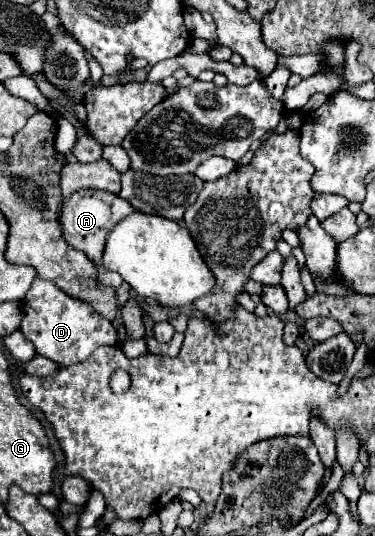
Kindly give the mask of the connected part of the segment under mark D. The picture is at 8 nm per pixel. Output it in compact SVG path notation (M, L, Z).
M44 279L32 281L32 287L22 301L22 311L24 319L20 331L34 343L40 355L60 363L62 367L86 361L98 347L116 345L118 341L118 333L108 319L100 317L86 301L68 297L68 293L64 293L58 285Z

